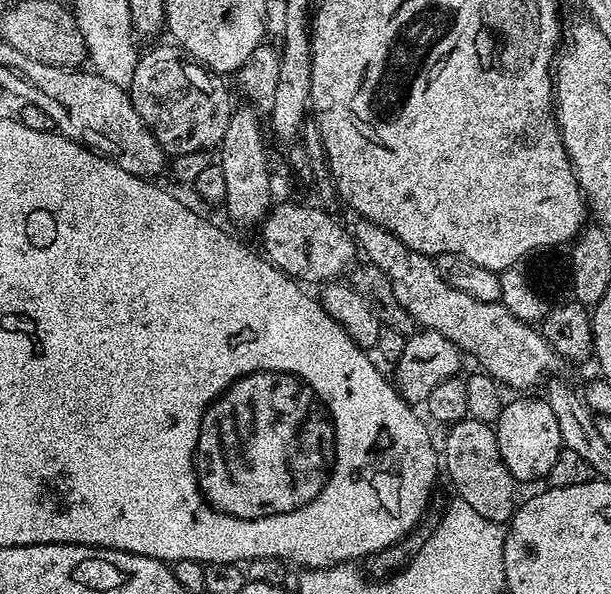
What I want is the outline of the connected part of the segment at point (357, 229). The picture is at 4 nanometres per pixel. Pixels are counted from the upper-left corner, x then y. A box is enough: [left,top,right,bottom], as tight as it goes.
[350,215,554,388]

